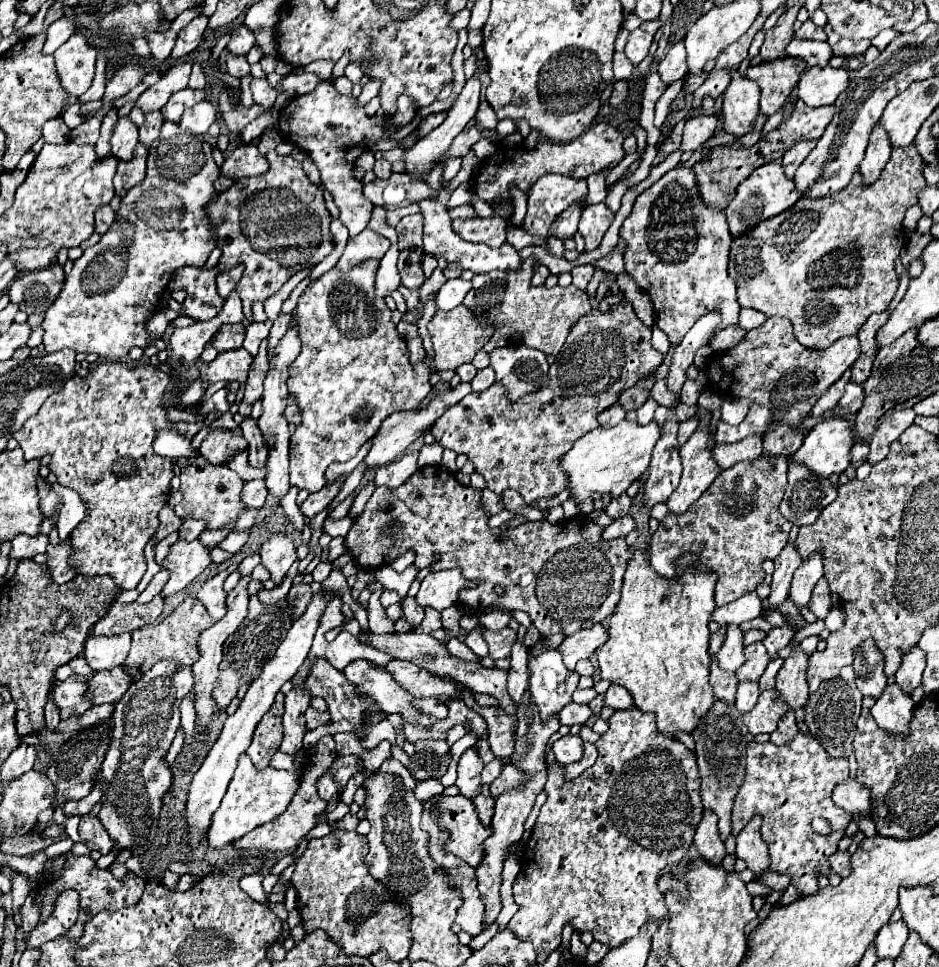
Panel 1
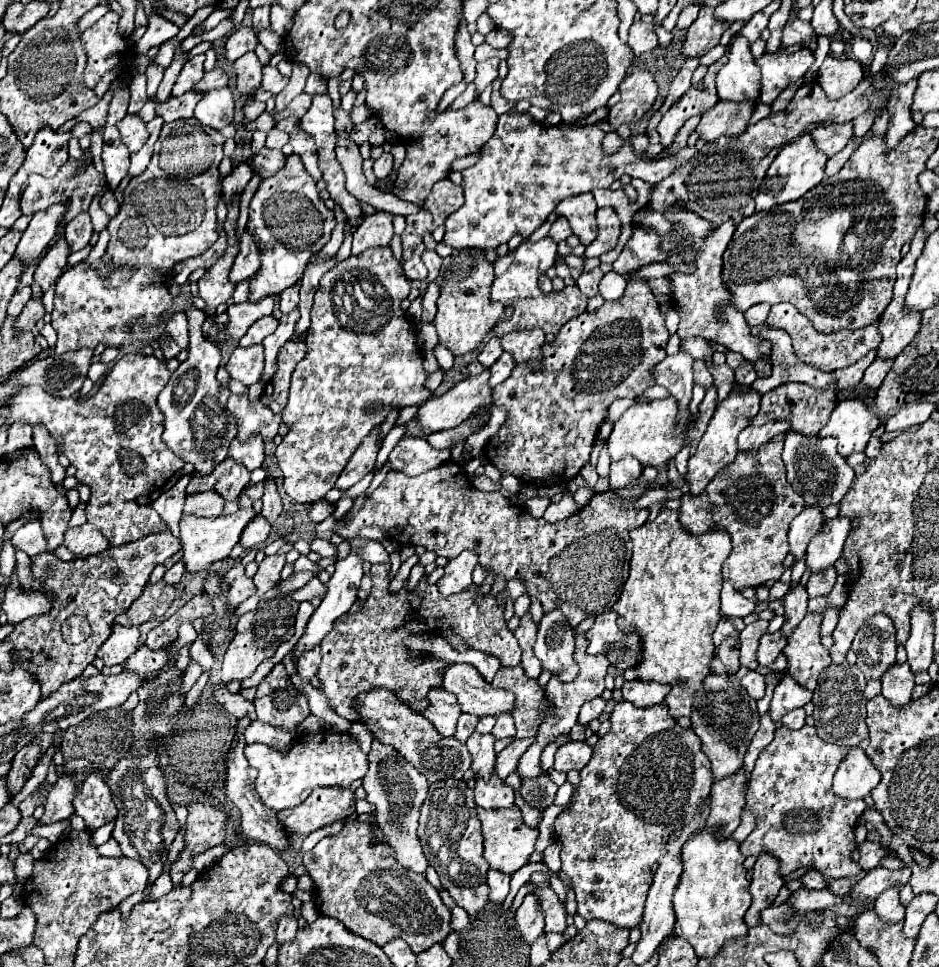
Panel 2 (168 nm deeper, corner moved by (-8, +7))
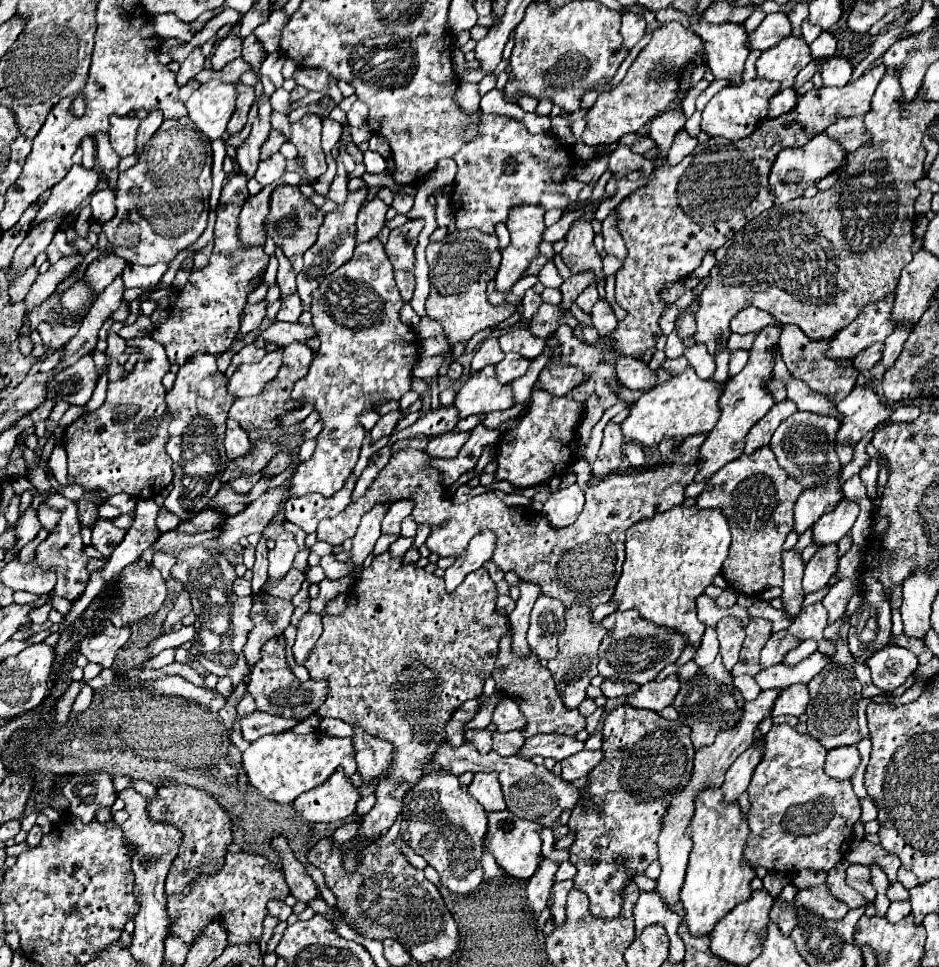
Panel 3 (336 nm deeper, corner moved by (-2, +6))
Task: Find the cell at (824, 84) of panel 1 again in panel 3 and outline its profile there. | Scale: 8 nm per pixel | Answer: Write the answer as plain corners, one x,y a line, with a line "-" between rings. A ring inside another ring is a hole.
830,57
822,63
822,81
826,87
844,87
852,77
852,65
842,57

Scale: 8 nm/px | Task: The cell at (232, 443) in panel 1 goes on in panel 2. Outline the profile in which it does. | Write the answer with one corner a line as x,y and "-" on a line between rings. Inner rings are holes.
248,388
242,394
232,394
228,398
228,410
236,416
238,440
248,440
261,431
264,440
271,440
278,434
282,423
281,415
270,412
260,400
250,402

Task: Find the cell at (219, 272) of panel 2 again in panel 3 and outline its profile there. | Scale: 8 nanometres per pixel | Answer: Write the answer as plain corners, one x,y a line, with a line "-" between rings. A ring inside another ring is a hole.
234,173
226,179
222,187
220,205
216,209
216,229
214,229
214,251
210,263
202,271
192,271
186,287
180,291
178,301
174,303
174,311
164,325
160,325
150,337
164,345
170,363
184,365
184,361
192,353
224,353
236,333
240,329
240,313
246,305
246,295
252,291
248,289
248,281
256,277
268,265
268,257
264,249
244,249
238,241
236,225
240,209
248,197
244,173

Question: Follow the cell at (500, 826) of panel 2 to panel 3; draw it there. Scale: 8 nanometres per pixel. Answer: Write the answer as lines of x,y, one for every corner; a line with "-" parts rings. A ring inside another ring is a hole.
508,809
488,813
488,831
484,835
484,849
496,857
496,863
514,879
530,879
540,863
540,829
542,825
514,817

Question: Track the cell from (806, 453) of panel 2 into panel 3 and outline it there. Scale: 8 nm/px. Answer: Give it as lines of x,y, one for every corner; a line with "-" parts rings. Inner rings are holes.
796,411
792,417
788,417
772,435
770,447
778,459
778,465
796,479
804,489
814,489
818,485
826,485
828,479
838,477
842,471
842,465
838,461
836,449
834,449
834,435
838,429
838,419
808,411

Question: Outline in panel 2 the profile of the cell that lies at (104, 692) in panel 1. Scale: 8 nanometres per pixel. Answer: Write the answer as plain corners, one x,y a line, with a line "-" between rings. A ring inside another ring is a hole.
140,646
128,660
126,660
126,670
136,672
140,676
146,676
150,672
156,672
168,662
170,656
170,646
162,650
150,650
146,646

